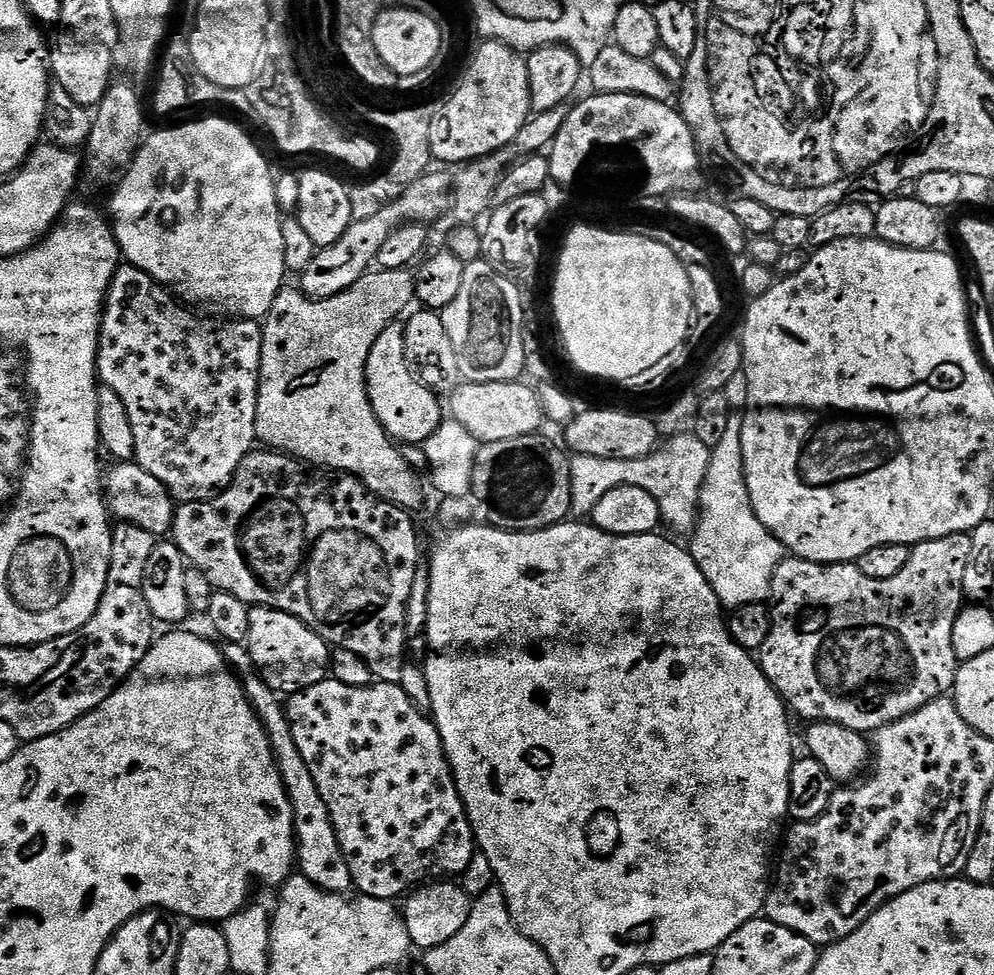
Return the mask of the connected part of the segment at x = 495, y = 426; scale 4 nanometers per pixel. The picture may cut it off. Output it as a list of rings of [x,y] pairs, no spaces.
[[[514,380],[461,383],[450,396],[451,419],[462,422],[462,426],[466,426],[466,430],[470,430],[470,434],[474,434],[474,438],[480,444],[537,435],[541,431],[540,423],[544,424],[546,419],[537,396],[537,389],[524,383]]]

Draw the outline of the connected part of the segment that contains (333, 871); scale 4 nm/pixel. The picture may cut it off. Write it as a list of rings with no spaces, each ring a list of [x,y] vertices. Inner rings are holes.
[[[225,643],[222,651],[229,668],[242,678],[248,705],[256,711],[256,716],[270,738],[276,765],[282,774],[282,780],[294,810],[296,864],[299,875],[310,878],[314,886],[318,886],[324,892],[332,892],[335,896],[351,893],[353,886],[350,866],[346,866],[346,854],[342,854],[342,846],[338,842],[338,834],[334,830],[330,810],[326,810],[326,801],[322,798],[322,794],[318,794],[314,774],[310,774],[310,766],[306,766],[306,758],[302,758],[302,754],[298,751],[298,742],[294,742],[294,730],[288,721],[288,710],[281,693],[275,692],[260,677],[244,644]]]

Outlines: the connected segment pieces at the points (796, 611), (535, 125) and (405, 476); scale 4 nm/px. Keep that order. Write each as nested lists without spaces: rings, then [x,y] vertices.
[[[967,532],[950,534],[941,540],[927,540],[915,545],[910,554],[910,562],[894,574],[894,578],[875,580],[866,578],[862,570],[855,563],[847,564],[819,564],[809,560],[797,560],[786,558],[774,570],[772,579],[772,595],[770,607],[772,610],[772,625],[770,626],[770,638],[760,647],[758,663],[766,674],[768,681],[776,687],[780,699],[793,713],[796,712],[804,719],[804,722],[818,724],[837,724],[846,726],[855,732],[874,734],[879,728],[890,726],[910,714],[914,714],[922,706],[934,702],[940,696],[948,696],[952,691],[952,683],[956,677],[958,661],[954,654],[954,622],[958,618],[960,609],[965,607],[964,591],[962,590],[962,577],[966,571],[966,558],[970,558],[970,535]]]
[[[567,103],[555,107],[554,110],[533,115],[526,126],[518,132],[518,137],[512,144],[507,144],[502,150],[496,151],[494,155],[483,156],[482,159],[463,165],[457,171],[459,173],[453,175],[453,194],[450,198],[450,212],[451,215],[454,214],[457,219],[456,222],[462,226],[477,223],[476,220],[480,214],[485,215],[487,213],[486,208],[491,207],[492,195],[496,192],[496,185],[503,172],[521,156],[535,155],[550,147],[571,110],[572,106]]]
[[[380,268],[370,270],[354,286],[342,290],[342,294],[334,294],[330,298],[317,300],[307,296],[299,287],[285,286],[274,298],[274,306],[270,306],[268,315],[263,321],[264,337],[262,338],[262,362],[260,363],[260,393],[258,394],[258,414],[256,415],[256,439],[265,449],[285,453],[309,466],[315,466],[333,472],[349,472],[356,476],[378,498],[396,504],[405,510],[413,510],[424,500],[424,488],[420,485],[417,469],[403,457],[397,441],[389,436],[388,431],[378,422],[378,414],[374,414],[374,406],[370,406],[370,394],[366,386],[366,362],[370,358],[370,350],[374,350],[374,342],[382,335],[386,326],[397,323],[413,307],[416,300],[416,277],[408,268]]]

